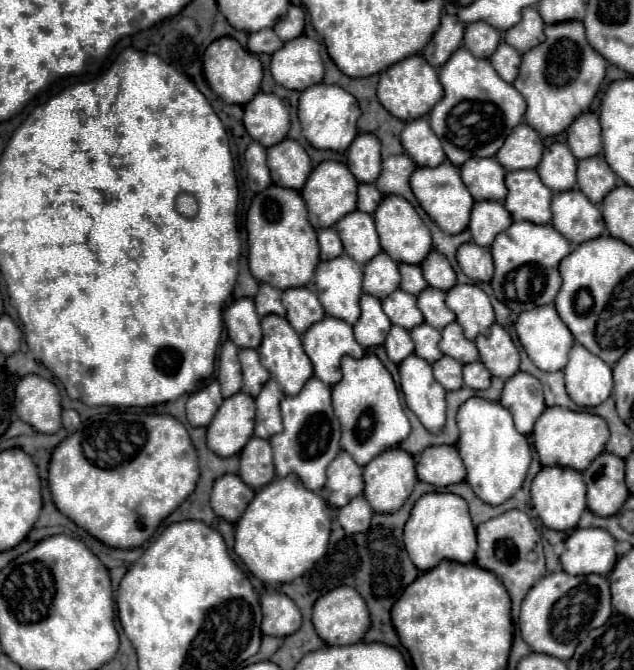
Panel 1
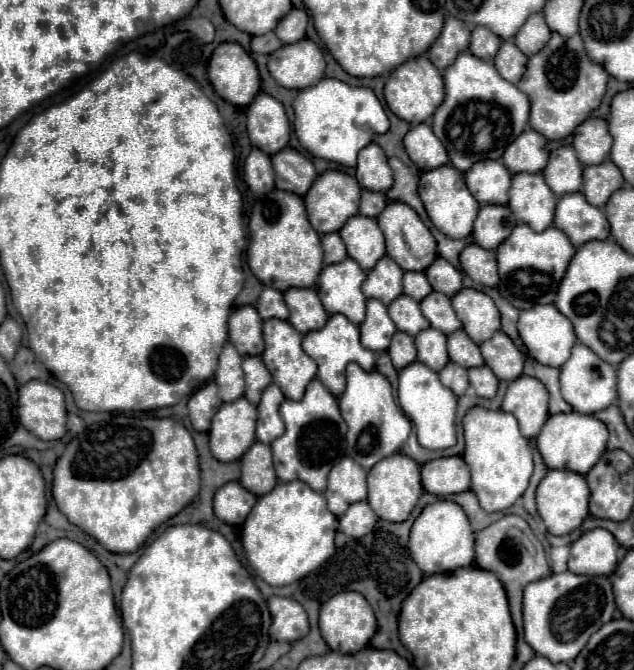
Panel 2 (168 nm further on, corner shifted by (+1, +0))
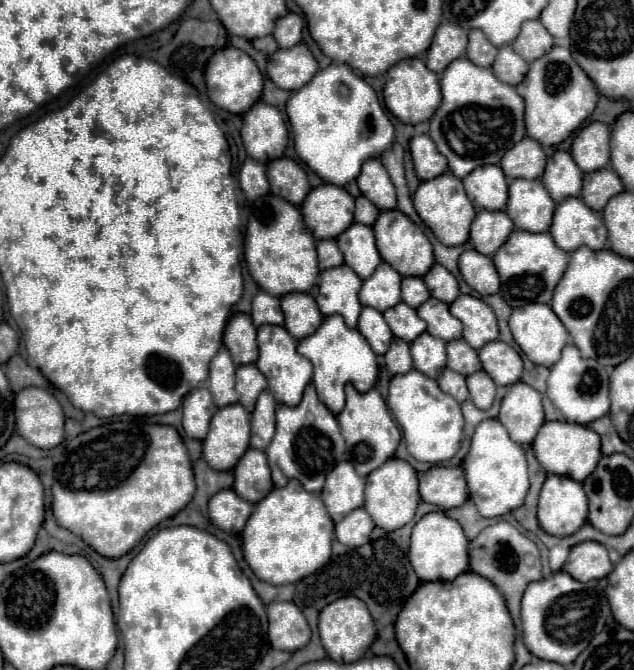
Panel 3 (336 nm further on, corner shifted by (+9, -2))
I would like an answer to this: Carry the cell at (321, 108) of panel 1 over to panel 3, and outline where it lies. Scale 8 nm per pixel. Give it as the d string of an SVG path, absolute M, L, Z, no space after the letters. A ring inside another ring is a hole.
M330 64L286 102L292 124L294 150L324 182L346 186L356 180L362 164L378 158L394 144L394 126L386 116L370 84L366 84L348 64Z

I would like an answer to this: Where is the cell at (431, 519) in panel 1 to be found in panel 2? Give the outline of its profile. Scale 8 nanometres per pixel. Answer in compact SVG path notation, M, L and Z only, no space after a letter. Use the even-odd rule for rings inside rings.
M438 500L434 504L424 506L412 524L408 548L410 548L414 562L420 566L420 570L426 576L438 574L438 572L450 572L450 570L456 570L462 566L472 566L474 532L472 532L472 526L466 518L462 506L458 506L452 500Z

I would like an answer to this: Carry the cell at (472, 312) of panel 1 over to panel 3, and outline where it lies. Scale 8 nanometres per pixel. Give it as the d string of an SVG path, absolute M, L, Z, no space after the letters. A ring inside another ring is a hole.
M460 294L452 304L450 304L452 316L456 316L464 324L464 334L462 338L476 350L480 350L484 344L494 342L498 338L498 322L492 312L492 308L476 298L476 296L466 296Z

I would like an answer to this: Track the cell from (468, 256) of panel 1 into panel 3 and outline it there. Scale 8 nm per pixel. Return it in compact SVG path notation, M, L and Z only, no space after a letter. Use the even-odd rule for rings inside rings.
M466 250L460 256L460 274L478 294L496 294L500 288L500 276L490 256L484 256L476 250Z

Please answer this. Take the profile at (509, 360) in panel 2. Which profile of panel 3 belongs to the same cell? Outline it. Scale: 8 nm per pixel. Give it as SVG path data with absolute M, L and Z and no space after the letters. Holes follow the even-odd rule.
M496 340L496 342L480 348L480 362L482 362L484 370L488 372L488 376L492 376L492 380L498 386L516 384L522 376L520 354L502 340Z

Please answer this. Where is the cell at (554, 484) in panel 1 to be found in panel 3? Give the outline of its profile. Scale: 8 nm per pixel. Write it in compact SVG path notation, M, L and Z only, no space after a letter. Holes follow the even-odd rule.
M548 476L540 500L538 522L552 536L574 534L588 516L588 498L582 484L568 480L566 476Z

